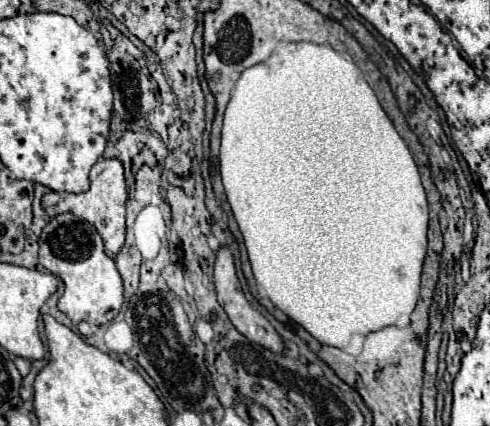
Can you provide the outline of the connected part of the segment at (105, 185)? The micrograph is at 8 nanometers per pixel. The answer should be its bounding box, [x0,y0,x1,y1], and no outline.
[42,159,128,259]

